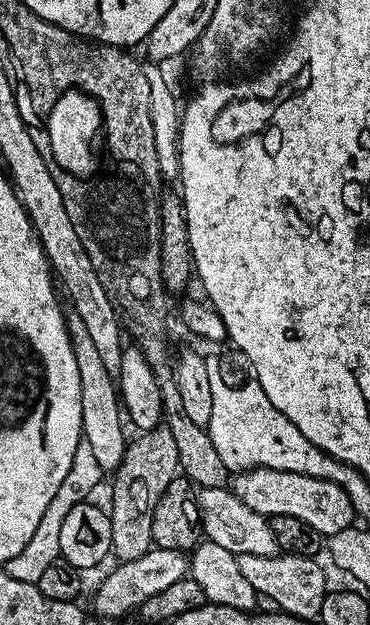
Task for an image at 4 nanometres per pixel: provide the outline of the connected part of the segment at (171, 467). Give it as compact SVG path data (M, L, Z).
M161 425L137 434L137 439L127 444L119 467L112 479L112 507L110 506L110 537L112 538L112 555L119 562L134 561L134 557L142 557L151 551L154 544L154 509L158 509L158 501L162 501L162 493L178 477L180 462L178 461L178 441L174 441L174 433L170 433L167 425Z

